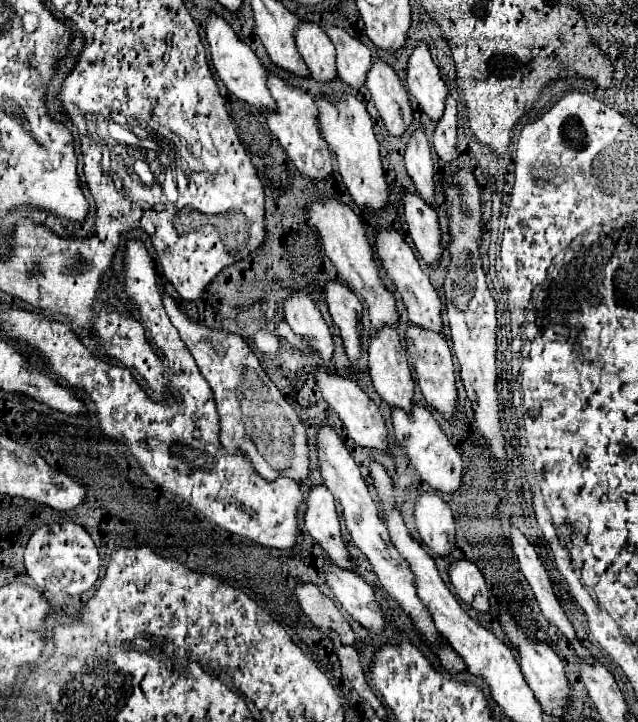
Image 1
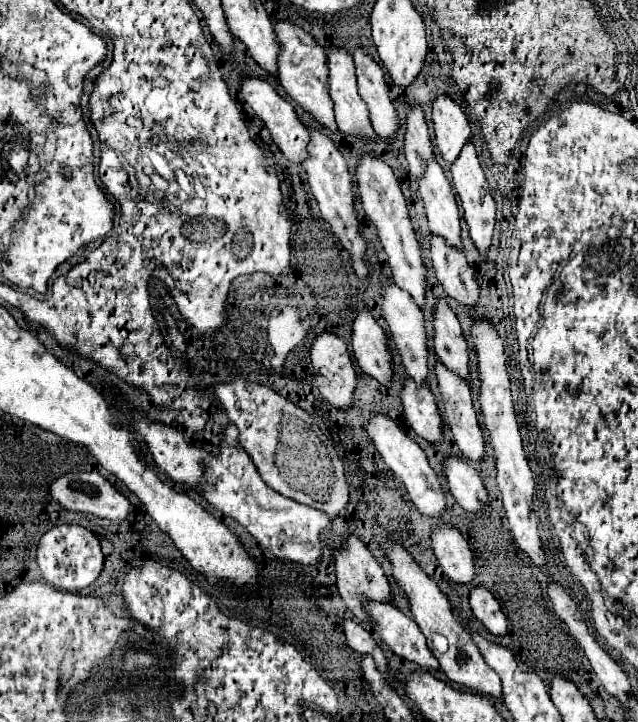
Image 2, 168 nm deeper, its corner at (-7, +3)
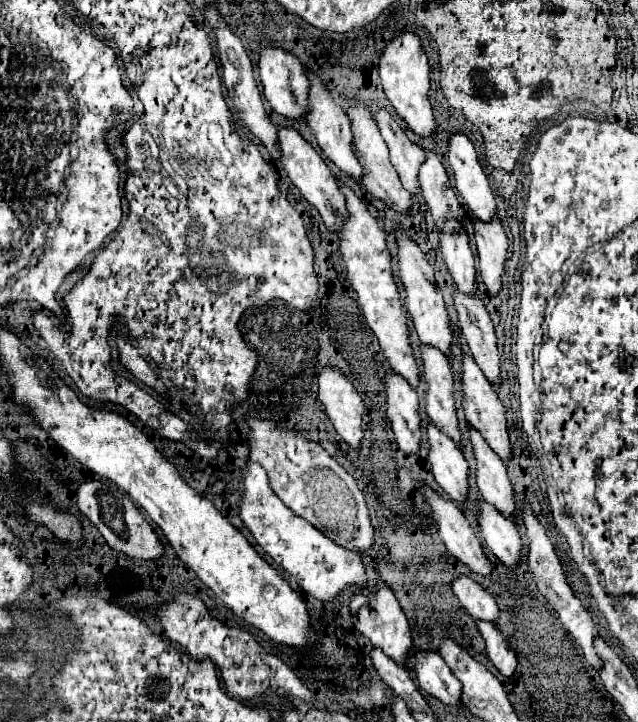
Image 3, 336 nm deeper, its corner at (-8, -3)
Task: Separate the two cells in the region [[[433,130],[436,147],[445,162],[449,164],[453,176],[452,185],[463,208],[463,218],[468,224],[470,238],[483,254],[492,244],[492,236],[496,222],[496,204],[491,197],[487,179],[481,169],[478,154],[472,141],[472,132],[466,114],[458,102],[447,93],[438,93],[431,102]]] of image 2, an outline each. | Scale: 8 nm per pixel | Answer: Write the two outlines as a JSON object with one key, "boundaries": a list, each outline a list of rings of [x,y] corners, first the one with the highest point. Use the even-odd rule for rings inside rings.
{"boundaries":[[[[438,93],[431,102],[436,147],[446,163],[453,162],[463,145],[472,141],[466,114],[447,93]]],[[[467,141],[463,145],[463,149],[459,151],[457,158],[453,162],[448,163],[451,174],[453,176],[452,185],[457,198],[463,208],[463,218],[468,224],[470,238],[477,246],[479,252],[483,254],[488,251],[492,244],[492,236],[496,222],[496,204],[491,197],[487,179],[485,178],[483,169],[481,169],[478,154],[473,141]]]]}

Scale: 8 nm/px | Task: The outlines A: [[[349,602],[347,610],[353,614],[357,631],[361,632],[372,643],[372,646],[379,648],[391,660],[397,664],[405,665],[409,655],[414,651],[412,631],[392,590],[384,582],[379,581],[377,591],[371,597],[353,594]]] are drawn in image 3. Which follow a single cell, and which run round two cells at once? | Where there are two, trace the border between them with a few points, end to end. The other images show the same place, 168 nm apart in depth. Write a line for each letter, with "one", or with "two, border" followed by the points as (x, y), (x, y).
A: one

